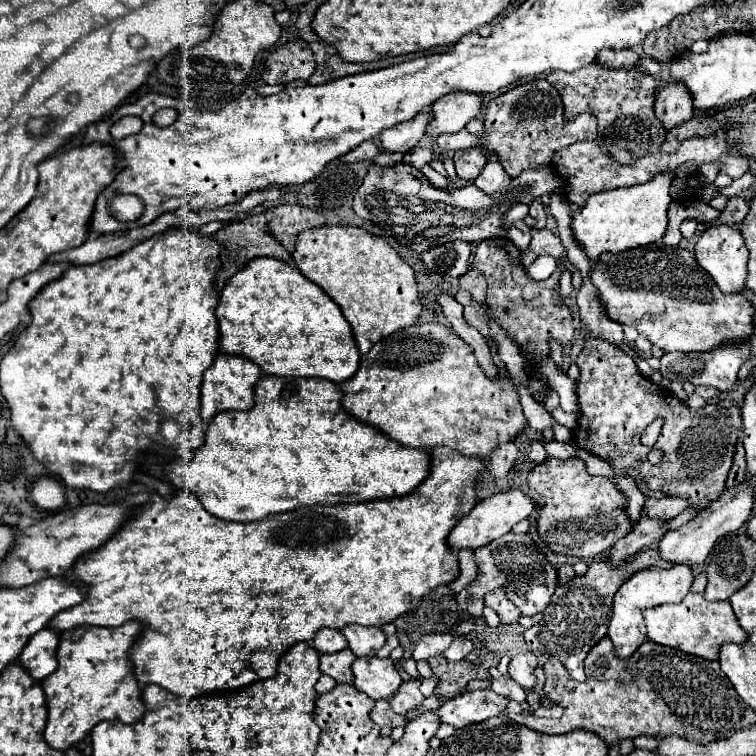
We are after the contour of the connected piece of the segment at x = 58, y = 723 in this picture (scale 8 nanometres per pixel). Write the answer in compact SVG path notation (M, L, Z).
M126 622L116 628L78 626L60 634L60 644L56 650L58 668L40 682L48 708L44 740L50 748L72 748L102 720L134 724L144 716L146 708L128 658L128 648L136 642L136 634L140 632L140 622Z

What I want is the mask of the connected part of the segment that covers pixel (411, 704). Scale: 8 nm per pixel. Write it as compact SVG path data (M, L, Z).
M414 678L414 680L410 680L410 682L404 682L402 686L400 686L400 690L390 698L390 704L392 704L392 710L396 712L396 714L408 714L410 710L414 710L414 708L418 708L420 704L422 704L422 700L424 700L424 696L420 694L420 690L418 690L418 686L420 686L420 682Z

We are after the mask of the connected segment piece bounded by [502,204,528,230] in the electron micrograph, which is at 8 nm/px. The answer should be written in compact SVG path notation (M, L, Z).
M514 204L510 212L502 218L504 220L504 230L508 230L516 220L524 220L528 216L528 206L526 204Z

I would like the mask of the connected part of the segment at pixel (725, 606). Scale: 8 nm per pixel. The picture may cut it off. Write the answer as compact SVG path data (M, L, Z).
M688 594L680 604L662 604L644 610L648 640L660 646L670 646L704 660L718 660L720 646L726 642L746 642L746 632L738 624L734 610L728 600L708 602L702 594Z

